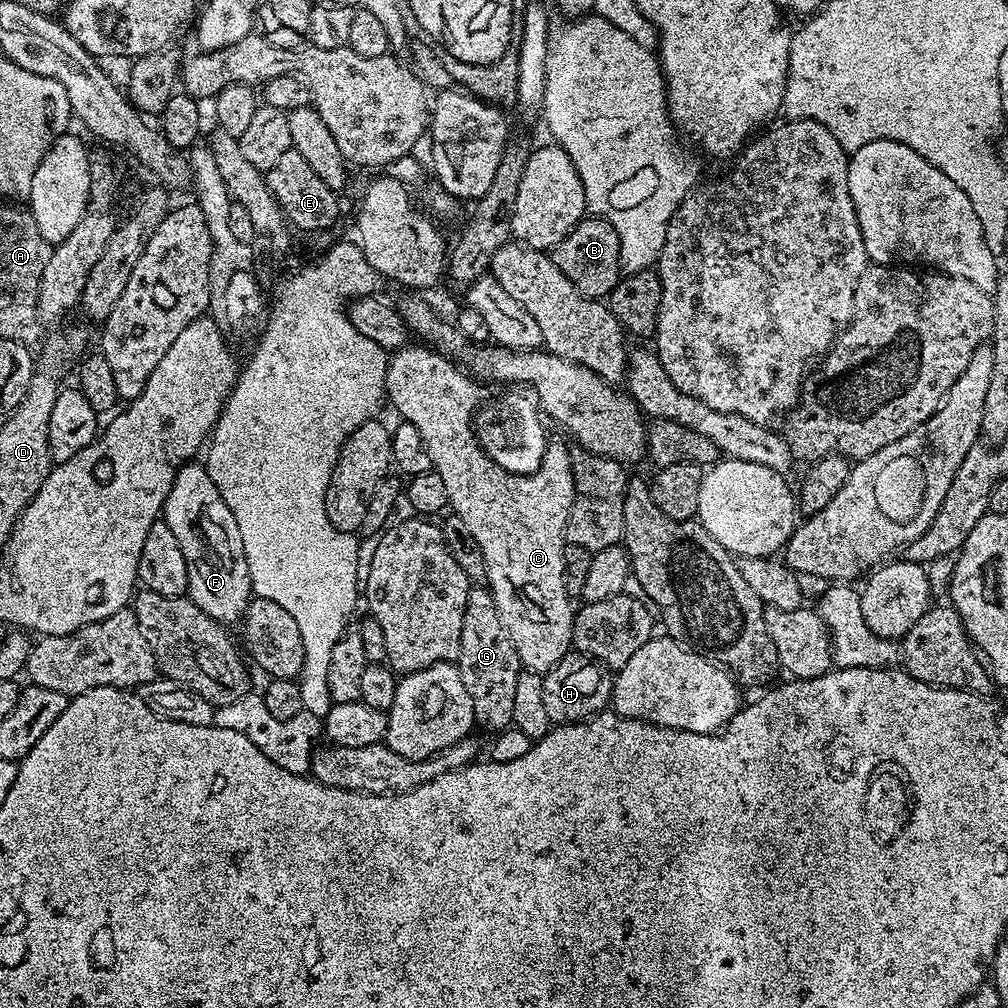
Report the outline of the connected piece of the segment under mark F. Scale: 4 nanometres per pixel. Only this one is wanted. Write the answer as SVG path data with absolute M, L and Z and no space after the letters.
M189 462L180 465L176 473L176 481L172 484L170 494L164 503L162 519L166 526L170 526L174 538L178 538L178 546L182 546L182 554L187 558L186 570L188 571L189 600L193 600L200 609L210 618L225 626L232 626L232 623L243 617L244 611L248 608L249 600L253 599L254 593L250 582L250 570L246 562L246 550L242 542L242 534L238 534L238 522L234 522L234 514L230 506L218 494L218 486L214 486L214 478L210 478L207 467L203 463Z

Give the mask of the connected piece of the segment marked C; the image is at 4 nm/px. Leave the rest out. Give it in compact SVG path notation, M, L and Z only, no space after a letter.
M412 347L397 348L388 357L384 379L387 403L396 407L403 423L412 424L418 429L418 434L422 434L424 449L433 469L442 474L448 508L466 522L467 529L481 547L486 564L486 586L494 598L498 618L502 618L502 626L506 626L506 634L510 634L510 642L514 642L514 650L518 650L521 665L529 672L546 673L573 647L574 604L564 581L564 531L576 493L572 473L573 453L568 452L566 445L552 442L533 476L507 472L485 454L476 438L474 417L482 404L481 385L457 361L436 349Z

